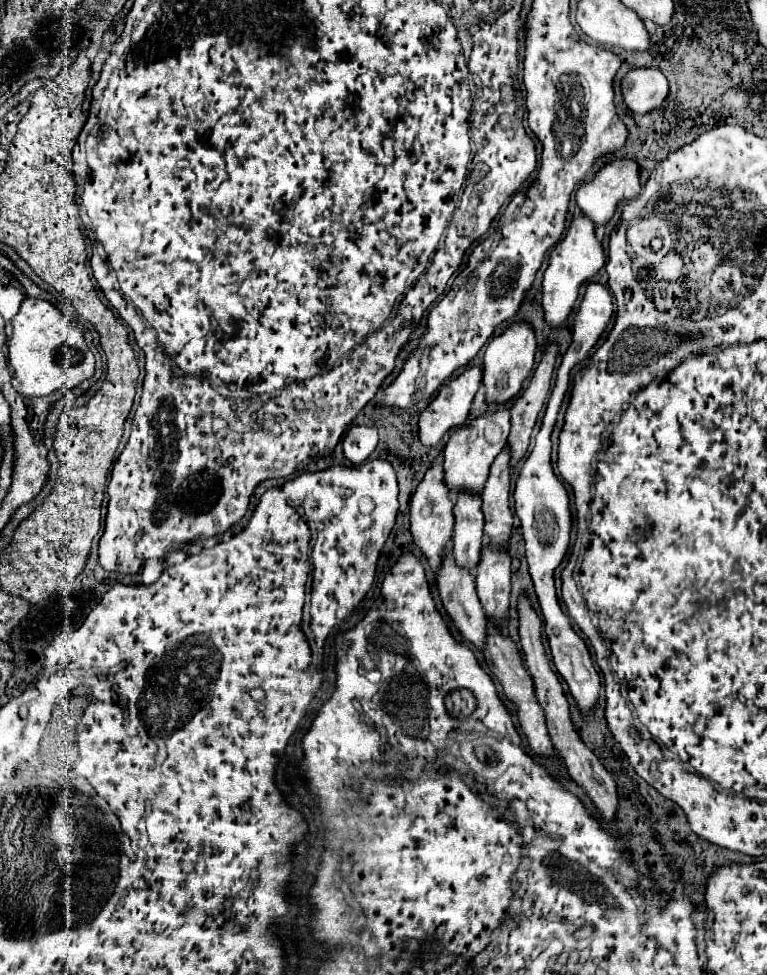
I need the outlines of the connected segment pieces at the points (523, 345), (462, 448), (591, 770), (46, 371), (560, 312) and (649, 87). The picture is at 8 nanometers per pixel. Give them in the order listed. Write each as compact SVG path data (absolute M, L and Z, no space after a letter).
M528 321L508 325L500 335L496 335L484 353L484 385L486 385L486 403L504 405L522 389L522 381L532 373L536 353L534 327Z
M500 409L500 411L486 411L478 415L476 419L468 421L462 427L456 427L450 433L450 439L444 449L444 471L446 471L446 485L452 491L472 491L472 493L482 493L482 487L486 483L486 477L490 473L490 465L496 459L496 455L504 449L510 433L510 411Z
M520 595L520 605L518 605L518 615L520 615L520 645L522 645L522 651L524 651L524 657L526 657L526 665L528 665L528 671L534 679L534 687L536 687L536 697L538 697L538 703L544 711L544 717L546 717L546 727L548 727L548 735L550 735L550 741L554 745L554 749L562 755L566 767L568 767L568 773L570 777L588 793L588 797L596 803L596 807L602 811L602 817L604 821L612 821L614 815L616 815L616 807L618 807L618 795L616 795L616 783L612 779L612 775L604 769L604 765L600 763L600 759L584 745L584 741L580 739L578 731L574 729L572 725L572 719L570 719L570 709L568 709L568 701L562 693L562 687L560 687L560 681L556 677L556 673L550 669L548 665L548 659L546 659L546 653L544 653L544 647L542 647L542 639L540 639L540 631L542 631L542 623L540 623L540 617L534 613L530 601L526 595Z
M26 297L10 323L12 335L6 341L6 353L8 367L12 369L12 385L20 395L44 397L58 389L74 389L94 375L94 355L82 331L48 301Z
M576 211L562 241L558 241L558 245L552 249L550 265L544 271L542 307L544 307L544 317L552 327L558 329L566 321L568 313L572 311L572 305L578 299L580 283L584 283L586 279L592 279L604 265L604 259L606 255L604 255L602 243L594 235L594 223L582 211Z
M638 67L630 69L622 79L622 97L630 111L648 113L658 109L668 95L668 81L660 69Z

